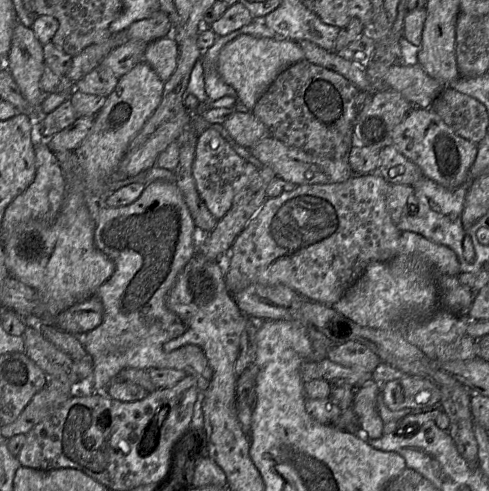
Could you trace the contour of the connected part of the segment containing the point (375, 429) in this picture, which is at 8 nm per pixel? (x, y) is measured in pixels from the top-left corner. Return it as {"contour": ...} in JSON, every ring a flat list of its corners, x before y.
{"contour":[[375,381,358,388,355,393,352,409,359,420,363,435,367,440,383,436,384,422,377,409,377,398,380,385]]}

